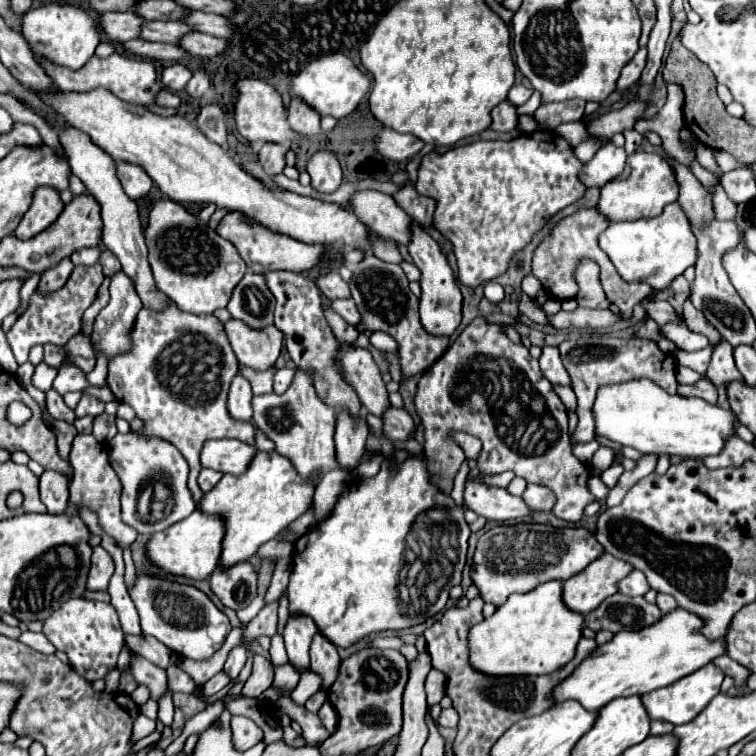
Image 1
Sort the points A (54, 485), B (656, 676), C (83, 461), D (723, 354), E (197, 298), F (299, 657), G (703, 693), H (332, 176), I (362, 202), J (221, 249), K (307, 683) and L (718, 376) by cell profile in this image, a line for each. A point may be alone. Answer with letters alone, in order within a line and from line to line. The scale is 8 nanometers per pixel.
A
B
C
D L
E J
F
G
H
I
K

